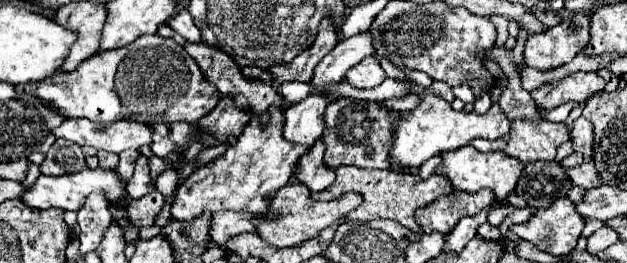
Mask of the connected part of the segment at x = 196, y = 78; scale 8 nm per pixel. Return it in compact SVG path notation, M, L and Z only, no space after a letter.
M158 34L140 36L136 42L124 48L116 48L80 62L80 66L76 66L72 72L58 72L50 78L16 86L16 90L34 94L38 100L58 110L64 118L82 116L102 124L114 122L116 96L120 100L120 110L158 110L152 114L152 118L154 122L164 124L198 122L220 102L220 92L206 80L194 58L188 56L188 52L172 38L162 38Z

